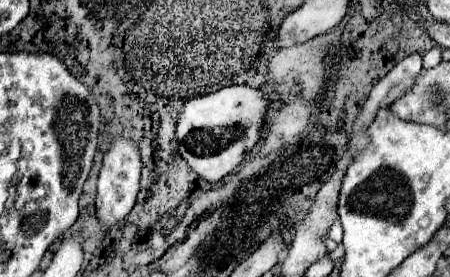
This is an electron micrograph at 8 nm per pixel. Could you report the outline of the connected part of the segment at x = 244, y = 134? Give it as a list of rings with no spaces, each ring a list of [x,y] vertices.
[[[246,84],[226,86],[218,92],[188,100],[178,118],[176,136],[180,142],[180,154],[192,172],[206,182],[220,182],[226,174],[230,174],[242,162],[244,152],[252,150],[260,140],[268,106],[270,100],[264,96],[264,92]]]

